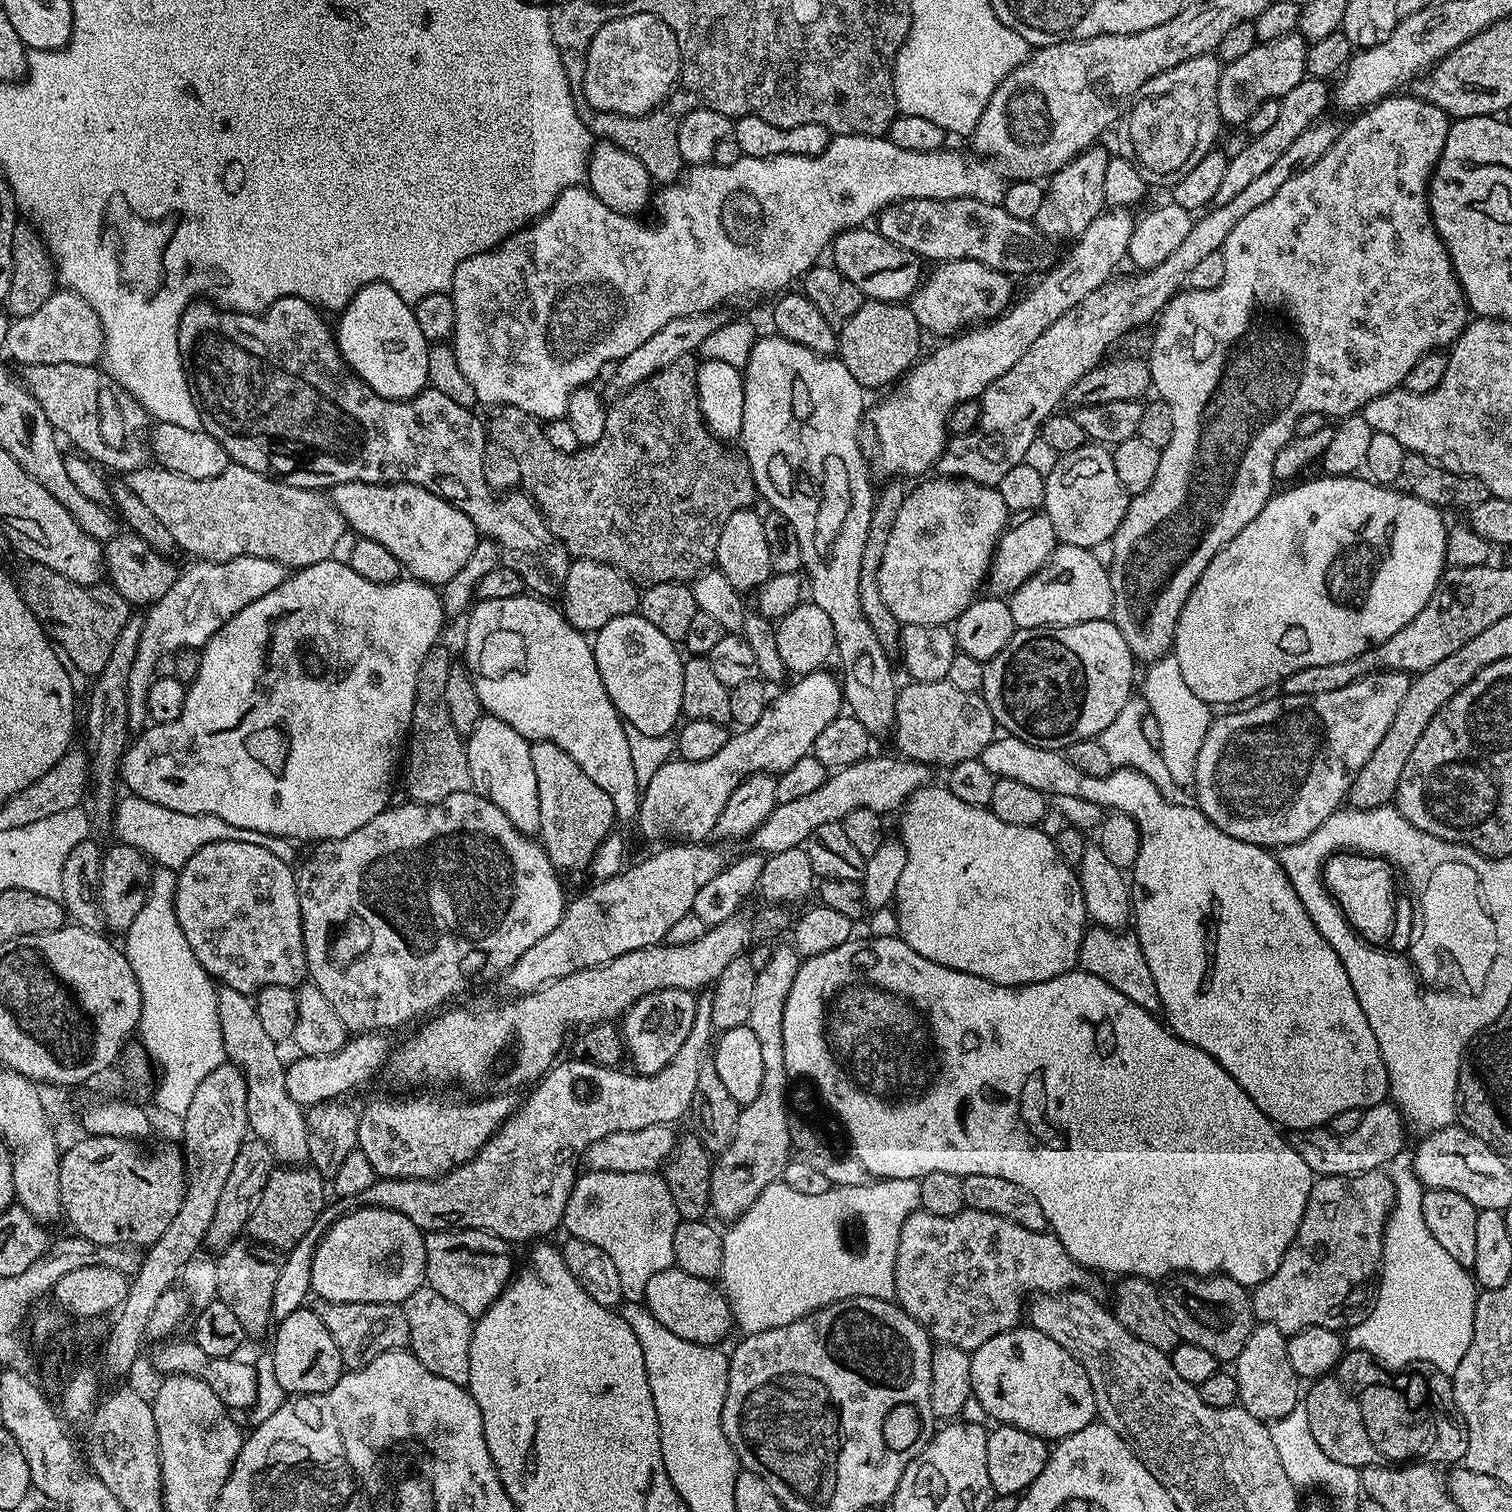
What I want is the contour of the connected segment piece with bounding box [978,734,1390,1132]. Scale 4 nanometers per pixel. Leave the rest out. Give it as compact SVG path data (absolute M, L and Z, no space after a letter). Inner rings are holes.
M1007 734L997 735L996 739L990 742L990 746L982 750L978 759L986 766L986 770L990 770L990 774L997 778L1014 778L1014 782L1023 782L1024 785L1043 792L1047 797L1056 794L1074 795L1075 798L1099 804L1104 810L1123 810L1125 814L1136 819L1140 831L1140 845L1136 861L1130 869L1134 935L1142 946L1142 954L1150 966L1150 974L1154 974L1154 986L1158 986L1163 1015L1168 1015L1167 1027L1180 1040L1198 1046L1198 1050L1210 1054L1210 1058L1214 1058L1214 1062L1218 1062L1218 1066L1222 1066L1222 1070L1226 1070L1226 1074L1230 1074L1230 1078L1234 1078L1234 1082L1238 1082L1238 1086L1246 1090L1254 1106L1258 1106L1258 1110L1262 1110L1262 1114L1273 1124L1281 1129L1288 1128L1287 1130L1292 1132L1323 1128L1330 1122L1330 1118L1334 1118L1334 1114L1342 1110L1372 1108L1375 1104L1383 1104L1389 1099L1388 1071L1378 1050L1378 1038L1374 1038L1374 1030L1370 1030L1370 1022L1366 1022L1366 1014L1362 1014L1362 1006L1358 1006L1358 998L1354 994L1350 976L1346 974L1346 968L1342 966L1336 951L1326 942L1326 938L1322 938L1322 934L1318 934L1318 926L1310 922L1306 906L1302 906L1298 894L1294 894L1294 886L1290 886L1286 874L1280 869L1279 859L1269 849L1242 842L1238 838L1230 838L1230 834L1218 830L1218 826L1214 826L1214 822L1210 822L1210 818L1206 818L1206 814L1202 814L1199 808L1191 803L1180 804L1181 802L1173 802L1164 797L1148 777L1134 769L1118 768L1108 776L1094 778L1094 774L1082 774L1082 770L1070 763L1063 751L1030 746L1022 742L1022 738Z

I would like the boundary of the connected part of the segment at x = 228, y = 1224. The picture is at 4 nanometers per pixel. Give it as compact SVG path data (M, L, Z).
M257 1138L245 1139L236 1158L230 1168L230 1175L226 1180L226 1186L222 1186L222 1195L218 1198L218 1210L214 1210L214 1222L210 1222L207 1247L212 1247L213 1253L219 1254L230 1245L241 1239L241 1234L247 1229L248 1220L254 1214L254 1208L266 1189L266 1182L276 1167L273 1152L268 1145Z

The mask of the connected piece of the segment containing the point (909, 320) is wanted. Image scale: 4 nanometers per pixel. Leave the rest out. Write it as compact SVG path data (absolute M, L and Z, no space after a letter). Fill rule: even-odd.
M865 299L863 306L838 329L838 359L866 390L887 389L917 363L920 352L920 323L907 303Z

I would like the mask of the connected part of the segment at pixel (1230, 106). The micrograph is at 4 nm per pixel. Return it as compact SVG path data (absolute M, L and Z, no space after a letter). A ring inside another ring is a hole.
M1294 31L1282 38L1258 42L1242 58L1225 63L1218 78L1218 114L1227 124L1247 125L1250 114L1267 100L1279 100L1290 94L1306 78L1308 41Z

